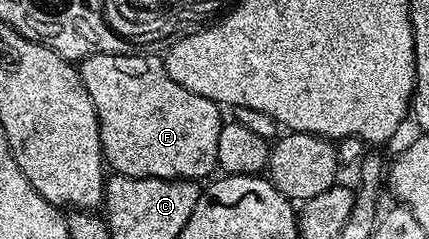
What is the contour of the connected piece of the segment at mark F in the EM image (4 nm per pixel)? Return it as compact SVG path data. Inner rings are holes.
M96 52L92 56L83 57L79 61L78 71L82 82L86 86L86 94L90 94L90 102L94 102L94 110L100 127L100 145L104 151L104 163L117 176L129 176L130 178L162 178L163 180L195 180L203 181L203 176L211 177L217 171L218 165L218 134L222 123L221 105L210 98L202 98L202 94L194 94L186 90L186 86L178 86L174 78L164 69L164 61L159 55L150 56L119 56L117 52Z

